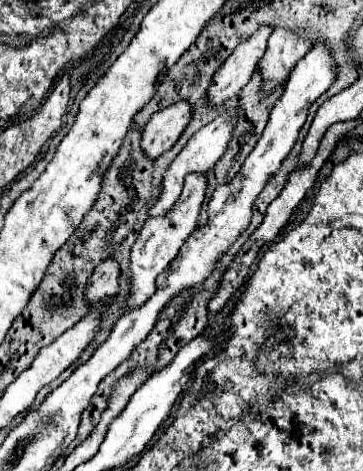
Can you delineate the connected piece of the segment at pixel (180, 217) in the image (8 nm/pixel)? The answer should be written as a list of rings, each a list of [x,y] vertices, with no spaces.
[[[190,174],[186,178],[184,190],[178,202],[170,208],[170,214],[148,218],[142,230],[138,232],[138,238],[134,246],[130,248],[130,294],[126,300],[126,312],[142,306],[156,292],[156,276],[178,256],[180,246],[198,226],[198,212],[200,212],[200,204],[204,198],[204,188],[206,188],[206,176]]]

